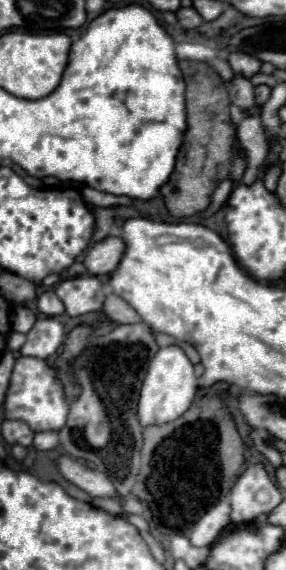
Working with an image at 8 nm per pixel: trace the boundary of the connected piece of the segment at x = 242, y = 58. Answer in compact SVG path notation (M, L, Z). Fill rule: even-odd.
M230 52L228 64L234 70L234 74L244 76L244 78L252 78L256 72L260 72L262 62L256 56L250 56L250 54L244 54L244 52Z

